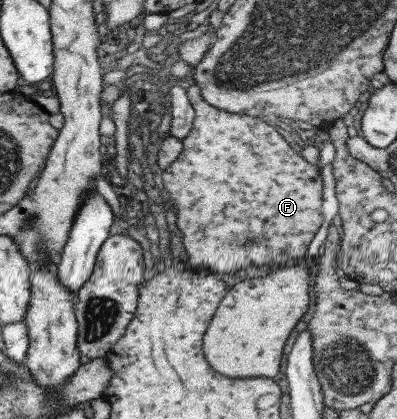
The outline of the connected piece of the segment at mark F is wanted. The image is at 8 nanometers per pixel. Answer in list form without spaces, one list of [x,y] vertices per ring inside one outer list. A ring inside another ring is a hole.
[[[196,85],[188,87],[186,93],[188,101],[193,107],[194,114],[191,128],[181,139],[182,150],[176,159],[162,170],[161,180],[164,192],[166,192],[166,200],[170,202],[170,209],[175,209],[176,212],[174,229],[178,229],[181,233],[181,243],[187,255],[187,264],[190,267],[204,267],[204,269],[222,276],[225,273],[234,273],[240,269],[256,269],[261,265],[267,265],[268,267],[284,265],[293,259],[302,259],[306,256],[308,243],[310,243],[320,222],[323,221],[322,207],[320,206],[320,203],[322,203],[322,194],[320,193],[322,182],[320,181],[320,176],[318,176],[318,168],[304,161],[298,151],[292,150],[284,131],[276,124],[269,125],[258,117],[240,113],[228,113],[227,111],[216,109],[201,98],[200,90]]]

